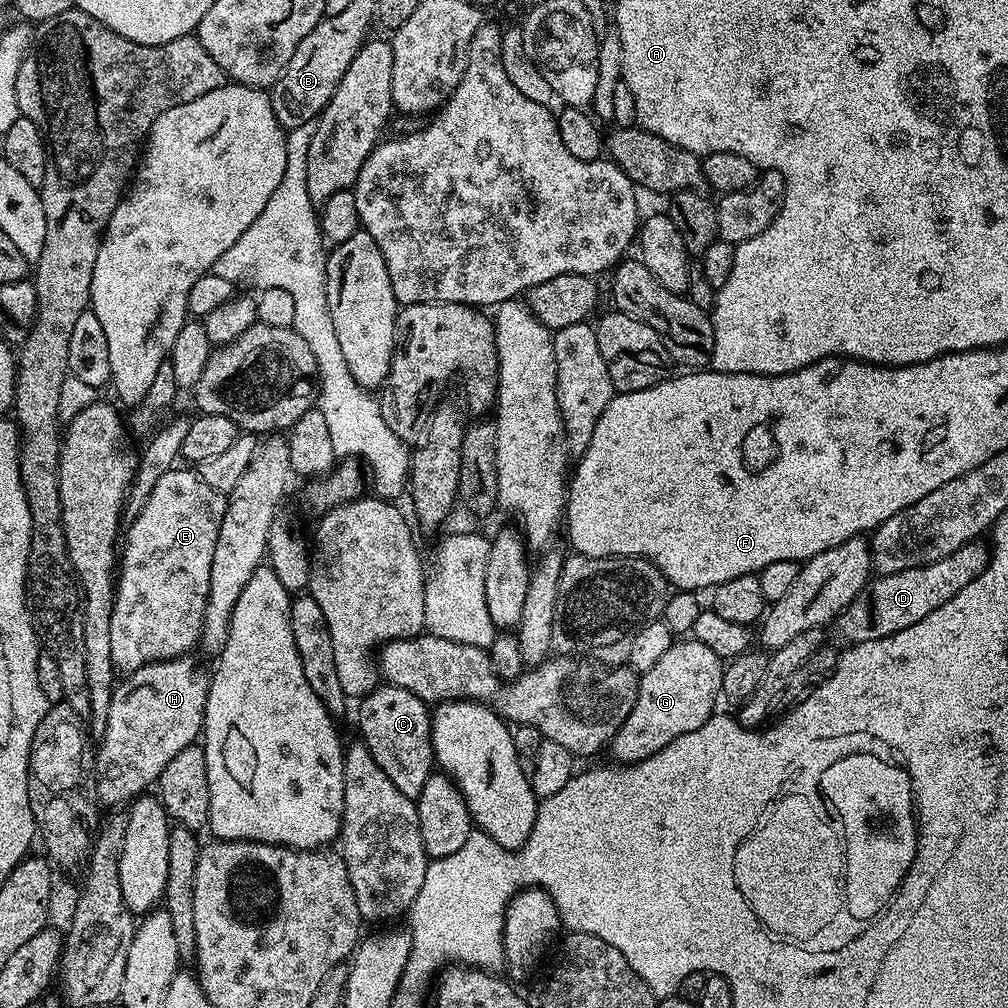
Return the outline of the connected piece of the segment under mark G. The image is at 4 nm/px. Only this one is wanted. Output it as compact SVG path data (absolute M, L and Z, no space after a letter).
M691 638L677 639L670 650L666 650L666 654L662 654L662 658L658 658L658 662L654 662L654 666L650 666L650 670L639 677L634 710L630 710L626 722L622 722L610 745L610 752L620 759L617 761L621 765L637 764L674 742L674 738L682 738L682 734L690 734L690 730L698 730L698 726L713 719L712 711L716 708L716 699L719 701L722 696L720 687L724 666L725 661L714 654L710 646L702 646L702 642Z

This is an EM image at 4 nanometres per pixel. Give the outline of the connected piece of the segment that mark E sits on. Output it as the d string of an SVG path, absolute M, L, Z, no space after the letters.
M181 466L162 474L146 506L134 517L128 534L122 538L122 555L118 560L116 597L110 614L110 658L114 658L117 673L136 672L159 660L175 660L197 647L200 627L210 594L210 562L214 562L214 546L218 546L218 530L226 514L228 498L202 482L199 471L187 472Z

